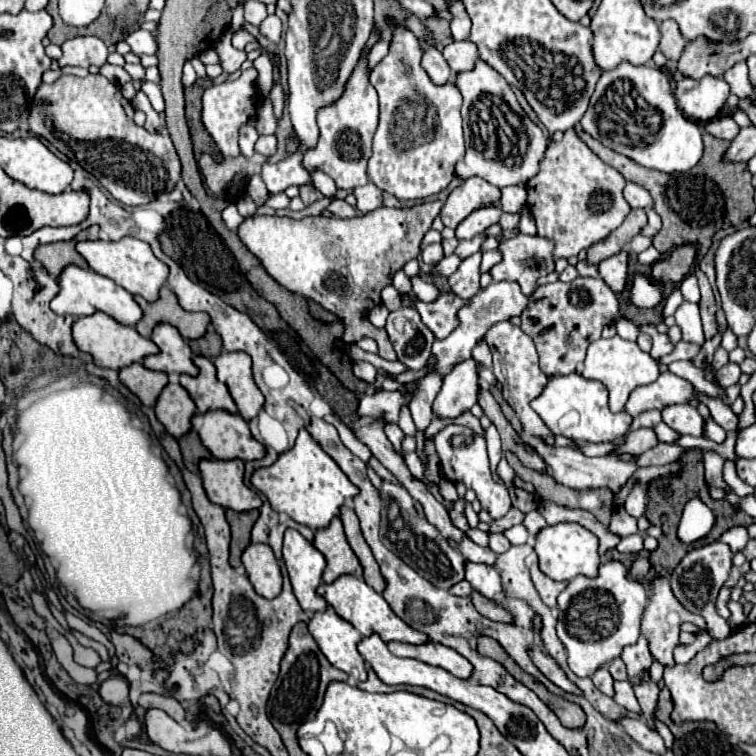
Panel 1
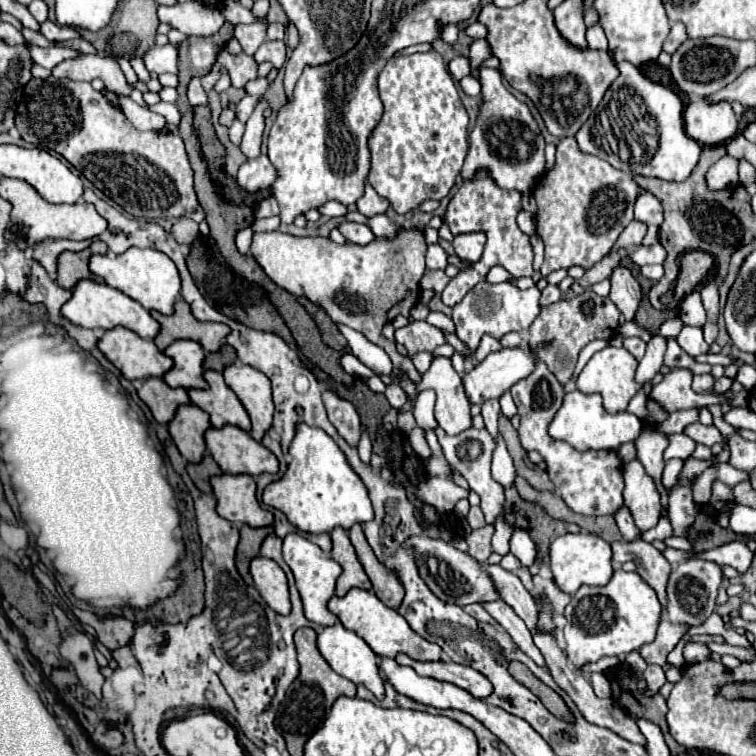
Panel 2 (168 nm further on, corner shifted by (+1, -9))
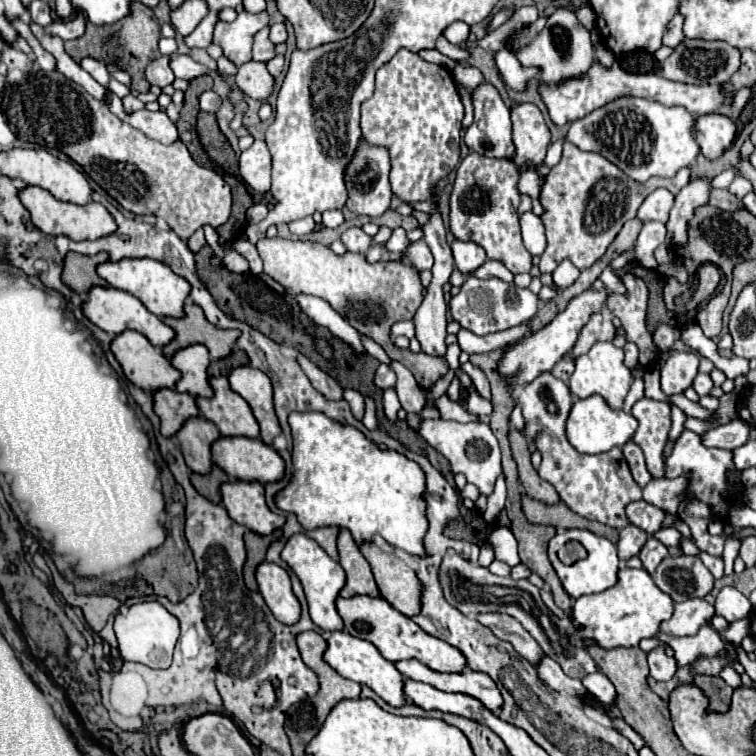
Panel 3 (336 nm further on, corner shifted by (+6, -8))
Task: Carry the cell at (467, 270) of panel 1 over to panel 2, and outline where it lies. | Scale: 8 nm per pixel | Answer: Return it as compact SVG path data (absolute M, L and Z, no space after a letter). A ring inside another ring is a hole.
M479 169L473 179L463 181L463 185L459 187L459 191L455 193L455 197L451 199L447 207L445 221L453 235L483 231L487 235L487 242L481 259L475 262L475 265L471 265L471 269L459 272L449 281L443 293L445 305L449 307L457 305L465 297L467 291L477 285L481 279L485 279L485 273L493 265L503 265L515 277L531 277L535 273L533 271L533 247L531 247L529 235L525 235L517 227L517 221L515 221L519 211L521 211L521 193L499 189L499 185L495 185L487 169Z

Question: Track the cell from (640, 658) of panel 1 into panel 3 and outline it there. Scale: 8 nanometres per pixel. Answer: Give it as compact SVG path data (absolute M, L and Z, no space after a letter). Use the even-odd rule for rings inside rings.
M686 600L674 606L672 618L660 624L660 632L670 636L692 636L712 616L714 606L710 606L706 600Z

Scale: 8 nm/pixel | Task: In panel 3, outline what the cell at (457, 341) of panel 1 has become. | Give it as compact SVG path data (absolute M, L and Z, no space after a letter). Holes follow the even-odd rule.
M468 276L468 280L462 284L460 294L452 296L448 308L452 318L466 330L474 332L476 336L486 336L498 330L506 330L514 324L528 322L538 312L538 296L532 294L528 288L518 288L516 284L506 284L498 278L480 280L474 276Z

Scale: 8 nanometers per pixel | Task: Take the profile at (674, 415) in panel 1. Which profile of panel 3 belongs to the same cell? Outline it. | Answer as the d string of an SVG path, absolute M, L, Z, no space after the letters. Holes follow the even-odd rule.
M736 418L728 424L722 424L722 426L716 426L704 434L700 434L702 438L702 444L706 446L714 446L714 448L724 448L724 450L732 450L732 448L738 448L742 446L746 440L748 440L748 432L750 432L750 426Z

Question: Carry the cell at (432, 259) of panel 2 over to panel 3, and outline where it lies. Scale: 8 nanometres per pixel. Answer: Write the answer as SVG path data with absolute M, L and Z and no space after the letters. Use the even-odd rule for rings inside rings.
M418 240L414 244L408 246L406 250L406 258L418 268L418 270L430 270L434 264L434 256L428 248L428 244L424 240Z

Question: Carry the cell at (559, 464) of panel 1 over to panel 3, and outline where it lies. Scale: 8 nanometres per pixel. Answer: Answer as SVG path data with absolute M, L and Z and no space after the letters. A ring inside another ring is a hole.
M628 524L620 530L620 540L618 540L618 556L622 560L628 560L632 556L636 556L642 548L642 544L648 540L648 534L642 532L642 528Z

